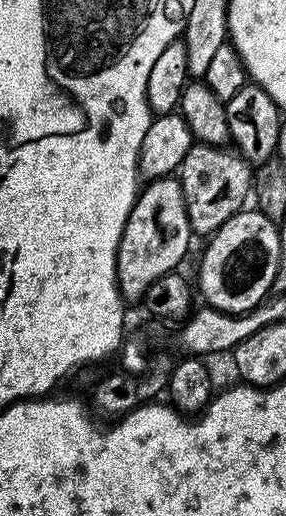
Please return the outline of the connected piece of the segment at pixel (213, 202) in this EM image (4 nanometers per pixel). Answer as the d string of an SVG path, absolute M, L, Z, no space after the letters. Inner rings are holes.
M194 142L179 168L187 221L194 236L213 236L235 212L246 206L245 198L250 198L253 186L253 172L251 164L236 150Z

